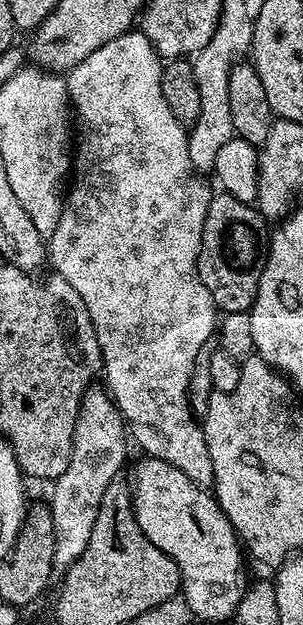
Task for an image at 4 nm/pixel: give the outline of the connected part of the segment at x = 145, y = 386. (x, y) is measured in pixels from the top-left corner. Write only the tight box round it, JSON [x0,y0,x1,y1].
[49,32,217,488]

